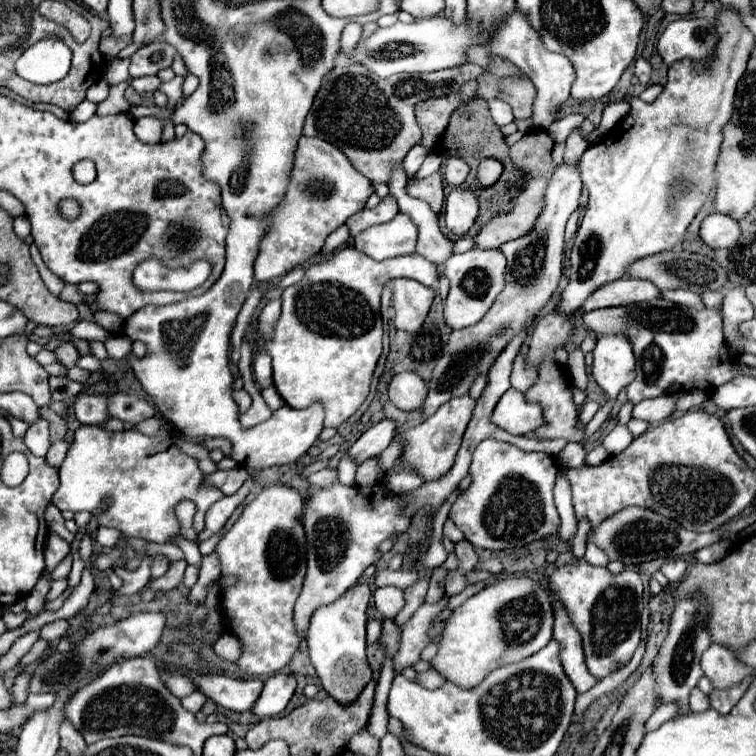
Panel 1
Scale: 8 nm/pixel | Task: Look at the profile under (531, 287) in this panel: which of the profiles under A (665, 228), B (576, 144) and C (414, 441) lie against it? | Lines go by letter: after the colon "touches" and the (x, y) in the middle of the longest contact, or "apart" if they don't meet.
A: touches (579, 174)
B: touches (569, 164)
C: touches (446, 403)

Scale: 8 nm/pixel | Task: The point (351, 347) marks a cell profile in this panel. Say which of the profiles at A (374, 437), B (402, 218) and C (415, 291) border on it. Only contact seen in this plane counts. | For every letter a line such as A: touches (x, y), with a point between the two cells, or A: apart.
A: apart
B: touches (382, 259)
C: touches (418, 282)

